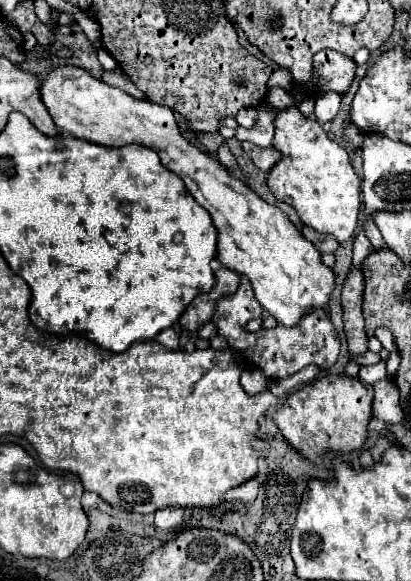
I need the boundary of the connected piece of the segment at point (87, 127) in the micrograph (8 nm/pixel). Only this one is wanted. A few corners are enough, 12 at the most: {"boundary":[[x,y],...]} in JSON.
{"boundary":[[80,66],[40,96],[60,132],[152,148],[218,230],[216,258],[294,328],[334,272],[170,108]]}

